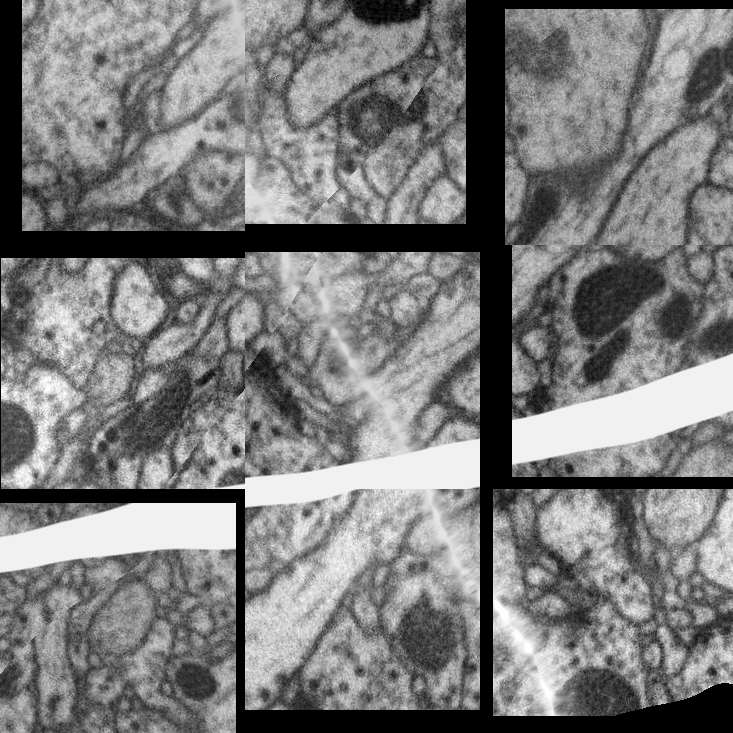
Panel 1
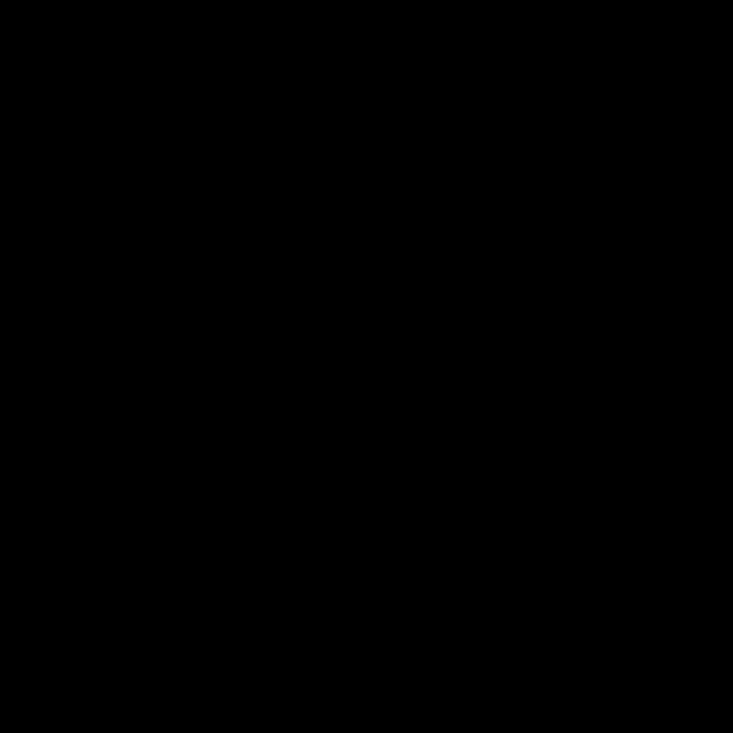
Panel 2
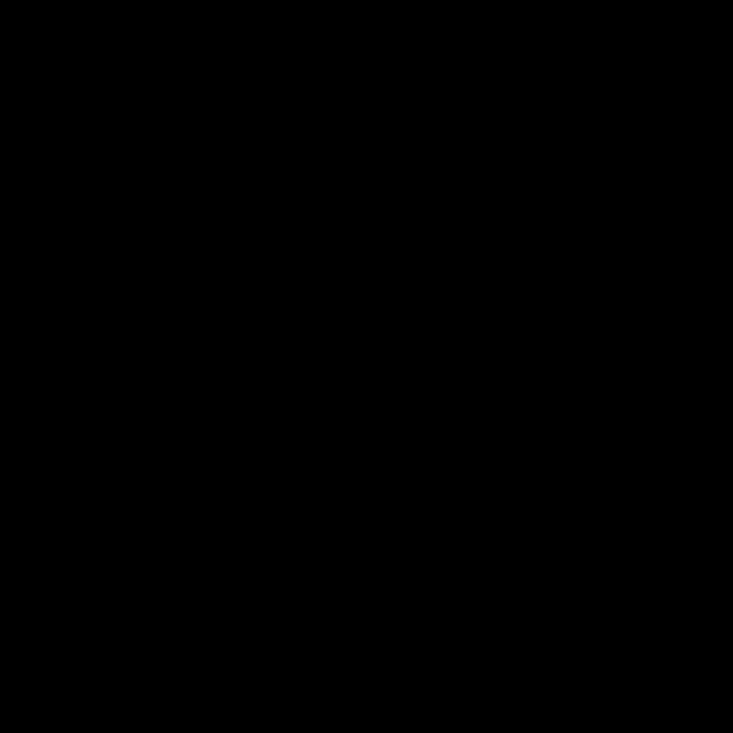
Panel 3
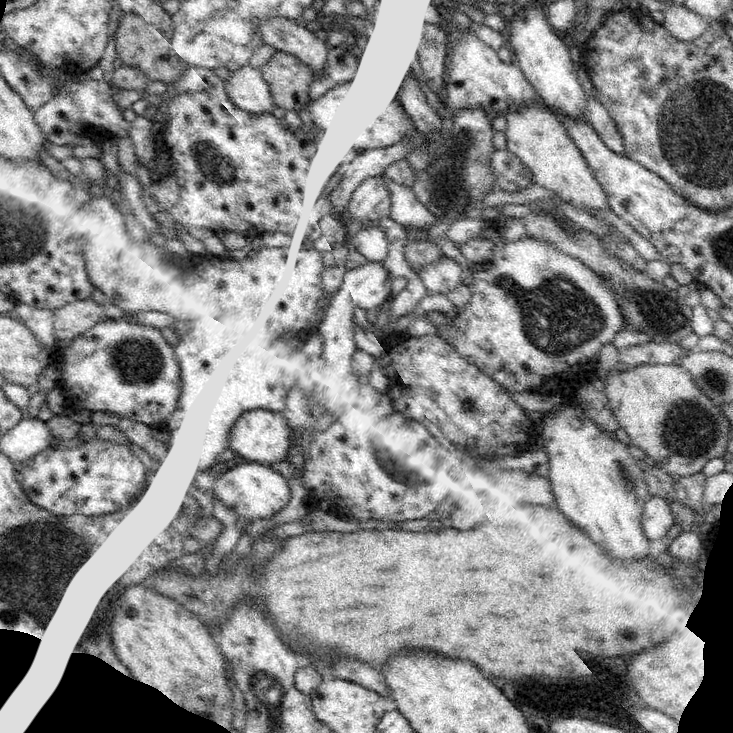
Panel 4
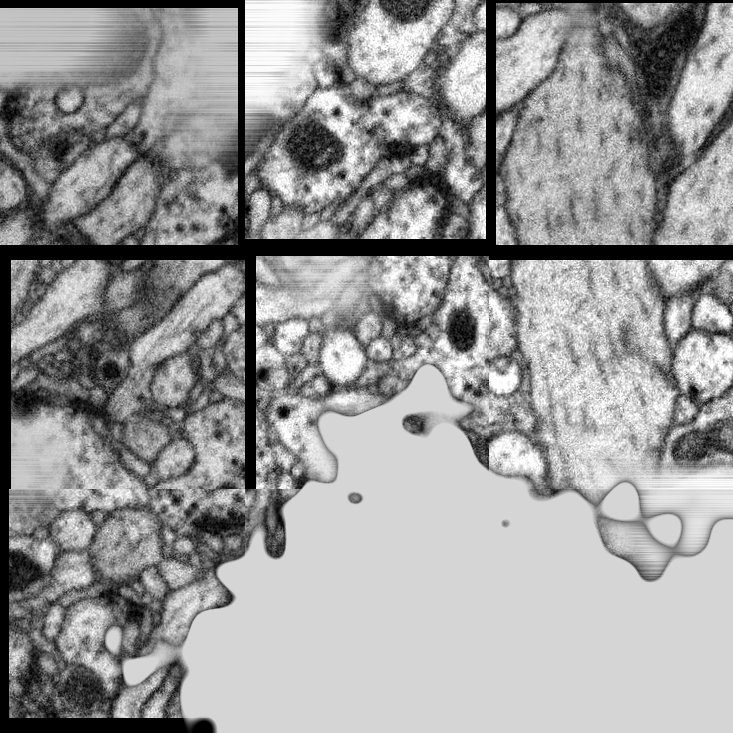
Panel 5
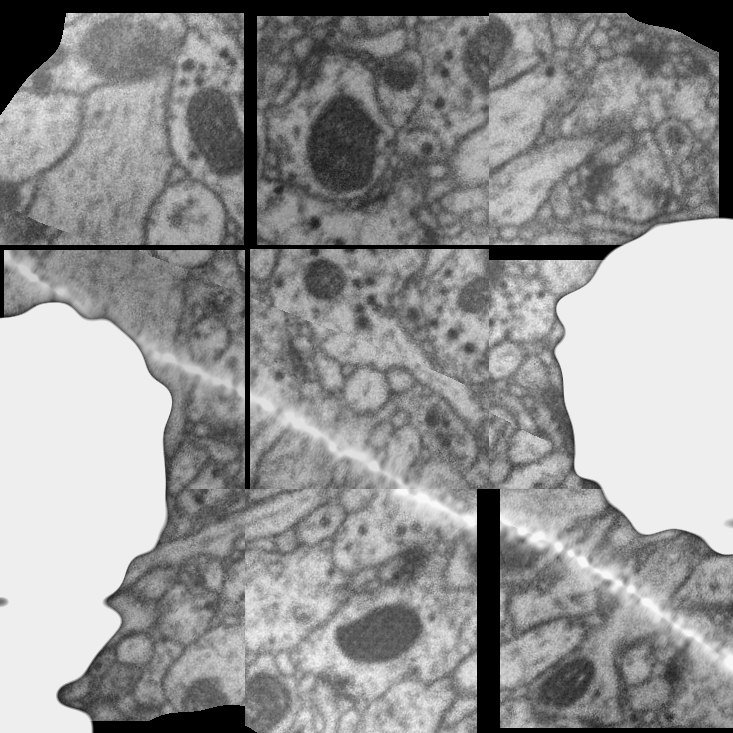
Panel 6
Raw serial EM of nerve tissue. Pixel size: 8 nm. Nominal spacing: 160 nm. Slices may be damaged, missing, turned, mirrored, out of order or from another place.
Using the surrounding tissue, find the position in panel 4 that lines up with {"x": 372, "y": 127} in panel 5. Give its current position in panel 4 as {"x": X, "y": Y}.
{"x": 569, "y": 384}

